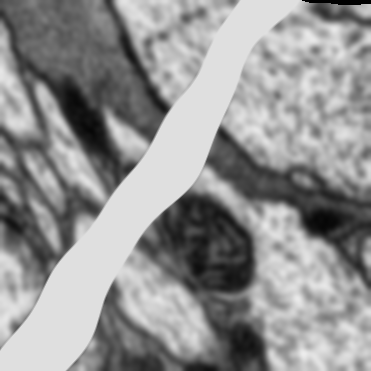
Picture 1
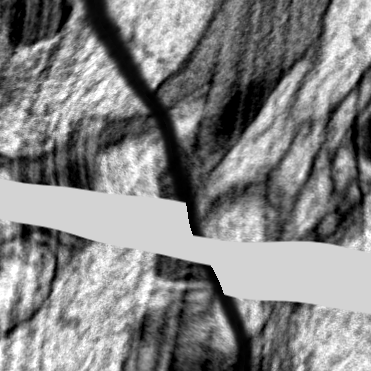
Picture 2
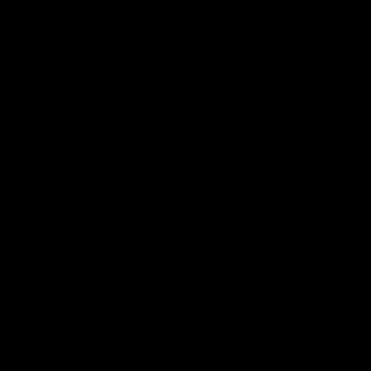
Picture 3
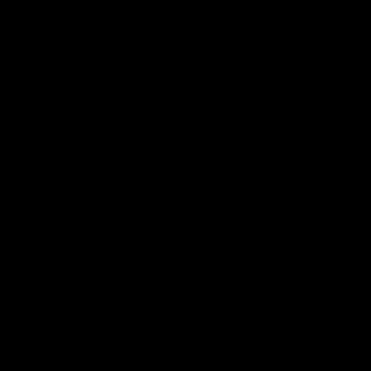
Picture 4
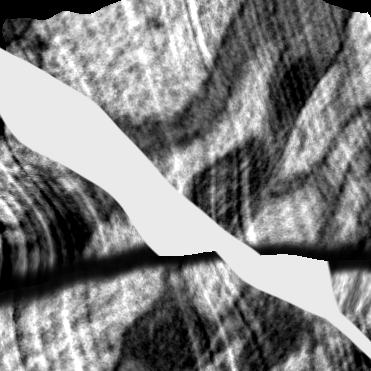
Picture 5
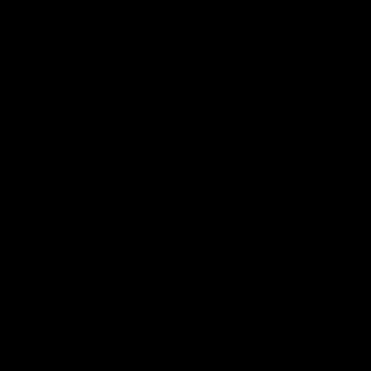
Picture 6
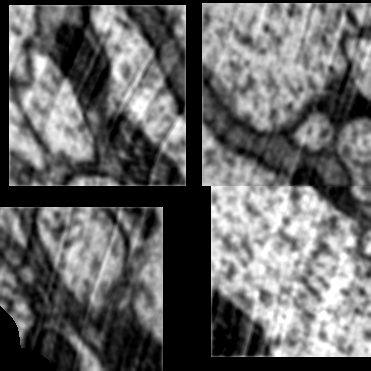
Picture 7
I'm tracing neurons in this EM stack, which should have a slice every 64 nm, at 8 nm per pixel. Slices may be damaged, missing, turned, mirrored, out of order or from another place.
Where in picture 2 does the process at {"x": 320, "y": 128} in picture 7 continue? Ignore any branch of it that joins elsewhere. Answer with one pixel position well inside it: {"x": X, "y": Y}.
{"x": 87, "y": 128}

